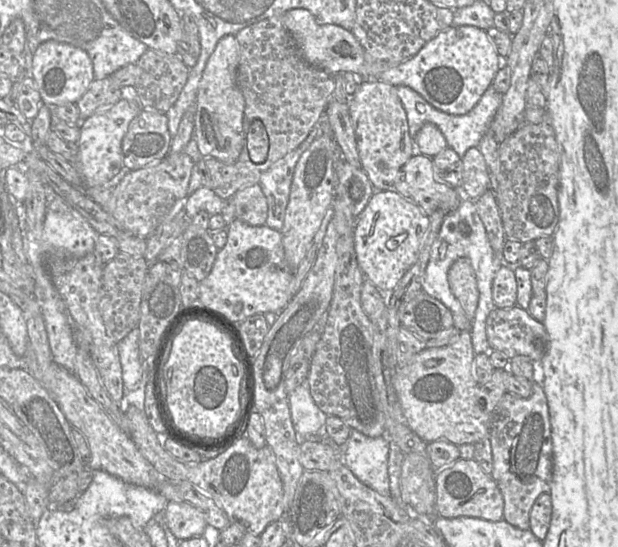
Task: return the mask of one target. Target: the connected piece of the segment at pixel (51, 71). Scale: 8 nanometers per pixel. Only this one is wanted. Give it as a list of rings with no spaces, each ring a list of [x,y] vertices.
[[[47,40],[36,48],[32,59],[31,76],[42,103],[48,106],[76,103],[95,80],[93,63],[88,53],[71,44],[55,40]]]

